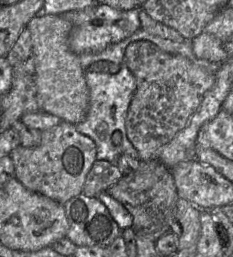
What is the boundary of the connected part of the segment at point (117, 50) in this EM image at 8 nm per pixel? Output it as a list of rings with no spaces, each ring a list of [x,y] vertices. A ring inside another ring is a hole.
[[[141,28],[129,37],[111,44],[101,51],[78,55],[89,89],[89,108],[85,119],[76,124],[75,128],[79,133],[94,141],[96,160],[117,164],[122,154],[129,154],[137,158],[137,152],[128,140],[125,127],[128,107],[136,90],[136,79],[126,65],[124,57],[127,46],[137,41],[149,41],[167,53],[182,55],[192,61],[197,59],[192,50],[191,39],[176,42],[150,34]]]

